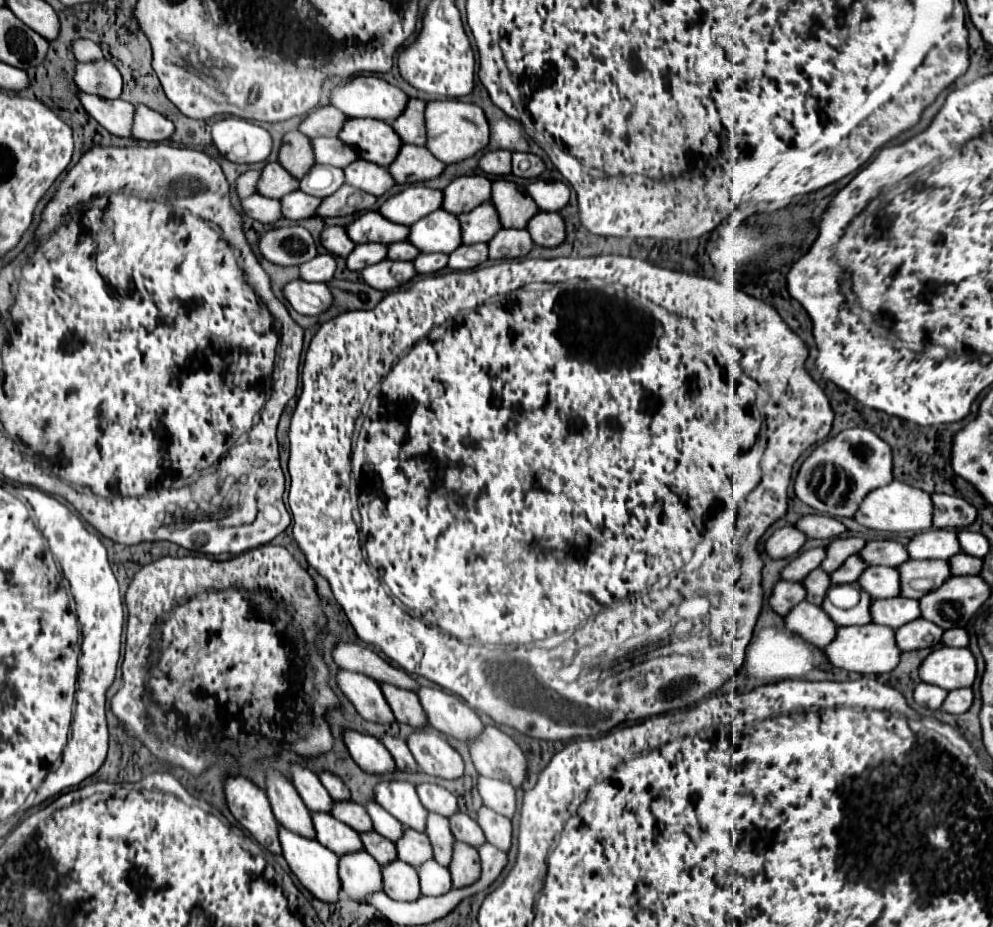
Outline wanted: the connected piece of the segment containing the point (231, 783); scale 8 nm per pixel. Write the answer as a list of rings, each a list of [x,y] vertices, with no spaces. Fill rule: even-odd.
[[[243,776],[225,778],[225,796],[235,820],[273,854],[281,854],[279,822],[271,812],[267,794]]]

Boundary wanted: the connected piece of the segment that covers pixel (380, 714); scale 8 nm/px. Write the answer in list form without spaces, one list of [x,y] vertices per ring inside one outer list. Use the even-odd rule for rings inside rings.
[[[339,670],[337,684],[365,720],[377,722],[377,724],[395,722],[395,716],[391,714],[391,708],[389,708],[387,700],[383,698],[381,686],[377,682],[373,682],[371,678],[367,678],[365,674]]]

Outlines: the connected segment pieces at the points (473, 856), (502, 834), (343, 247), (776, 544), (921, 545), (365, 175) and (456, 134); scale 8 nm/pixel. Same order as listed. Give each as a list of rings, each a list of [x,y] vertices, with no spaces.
[[[455,842],[449,872],[453,878],[453,888],[471,886],[471,882],[475,882],[475,878],[479,876],[479,854],[477,854],[477,850],[473,846],[463,844],[463,842]]]
[[[483,806],[479,810],[477,822],[479,822],[479,826],[483,828],[483,832],[487,836],[487,842],[491,842],[493,846],[497,846],[503,852],[509,852],[509,848],[511,848],[511,834],[513,834],[509,818],[505,818],[505,816],[489,810],[487,806]]]
[[[331,226],[325,228],[321,234],[321,246],[327,248],[329,252],[333,252],[335,256],[343,256],[351,254],[351,250],[355,248],[355,242],[351,242],[347,230],[343,230],[343,226]]]
[[[785,526],[785,528],[775,530],[773,536],[765,542],[765,552],[775,560],[789,558],[801,550],[805,540],[807,540],[807,536],[799,528]]]
[[[931,528],[927,532],[921,532],[907,544],[907,552],[911,558],[917,558],[917,560],[921,558],[949,560],[961,552],[957,530]]]
[[[357,160],[345,168],[345,182],[373,196],[383,196],[395,186],[395,180],[391,178],[391,172],[387,168],[371,164],[367,160]]]
[[[435,100],[427,104],[427,148],[445,164],[467,160],[489,144],[489,122],[477,104],[461,100]]]

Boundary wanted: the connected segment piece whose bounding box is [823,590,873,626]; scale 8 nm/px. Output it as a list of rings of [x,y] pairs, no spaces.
[[[863,590],[859,604],[851,610],[837,608],[827,598],[823,602],[823,608],[833,618],[833,622],[837,622],[839,626],[863,626],[863,624],[869,624],[873,620],[871,618],[871,602],[873,602],[873,598]]]

